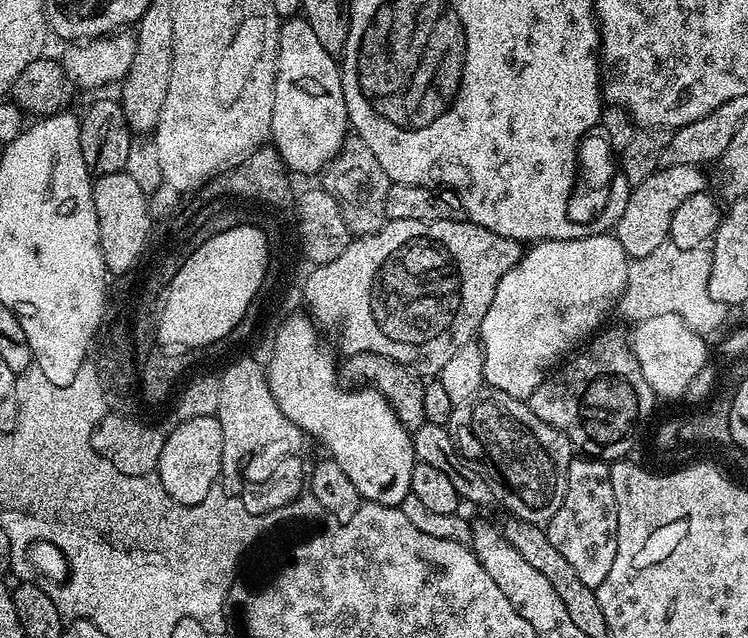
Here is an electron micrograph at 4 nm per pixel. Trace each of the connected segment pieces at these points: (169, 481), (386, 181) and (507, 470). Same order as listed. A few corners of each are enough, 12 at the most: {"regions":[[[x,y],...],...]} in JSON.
{"regions":[[[215,416],[165,435],[158,474],[169,500],[200,504],[222,473]],[[352,134],[321,187],[353,237],[387,223],[391,180]],[[505,392],[471,405],[472,432],[547,525],[566,498],[574,449]]]}

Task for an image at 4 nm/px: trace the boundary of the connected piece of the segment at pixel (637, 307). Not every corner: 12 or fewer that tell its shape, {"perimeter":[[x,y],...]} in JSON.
{"perimeter":[[667,240],[629,261],[618,304],[631,322],[676,314],[696,332],[725,322],[712,253]]}

